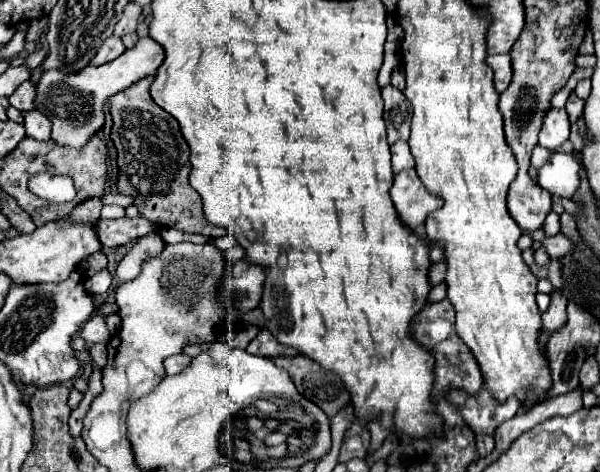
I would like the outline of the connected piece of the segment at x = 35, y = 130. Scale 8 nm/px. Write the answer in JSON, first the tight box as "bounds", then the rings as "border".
{"bounds":[23,110,51,140],"border":[[[31,110],[23,114],[23,118],[25,118],[23,126],[27,130],[27,136],[37,138],[37,140],[51,138],[51,120],[41,110]]]}

